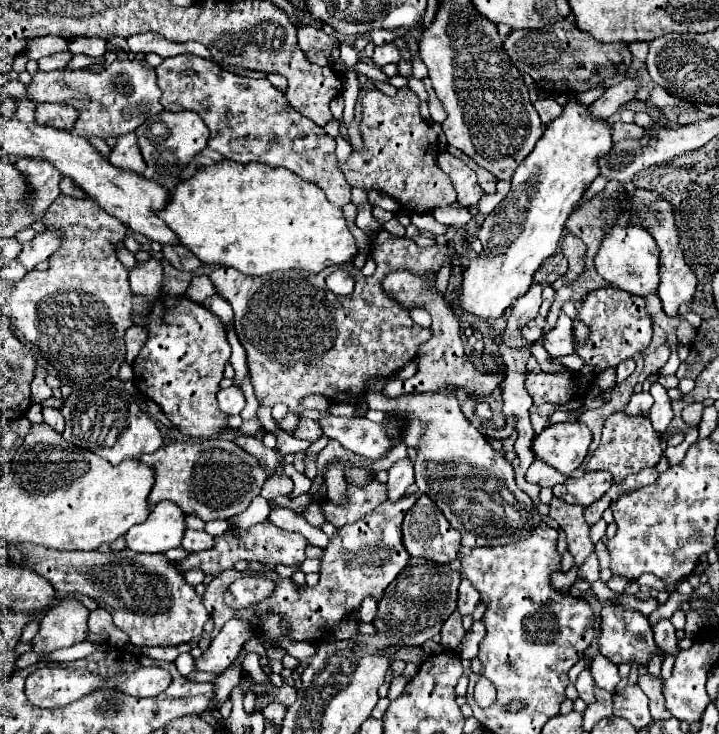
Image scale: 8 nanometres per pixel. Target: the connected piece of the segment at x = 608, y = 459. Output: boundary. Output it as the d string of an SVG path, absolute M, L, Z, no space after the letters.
M614 413L604 423L604 433L598 449L586 463L586 471L610 471L614 475L614 483L624 481L628 475L638 473L644 467L656 467L662 457L660 435L652 429L648 417L636 415L630 417L626 413Z

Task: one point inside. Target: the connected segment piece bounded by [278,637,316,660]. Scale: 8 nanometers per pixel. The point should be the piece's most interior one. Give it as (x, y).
(300, 650)

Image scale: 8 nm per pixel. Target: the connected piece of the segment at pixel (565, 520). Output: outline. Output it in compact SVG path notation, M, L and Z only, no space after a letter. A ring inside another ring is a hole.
M552 497L550 501L550 517L558 521L562 531L566 533L568 551L574 557L574 565L580 567L586 557L594 551L594 543L590 541L590 525L584 519L584 507L582 505L570 505L564 503L558 497Z

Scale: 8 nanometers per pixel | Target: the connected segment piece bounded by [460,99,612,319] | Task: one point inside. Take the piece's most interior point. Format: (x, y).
(524, 230)

